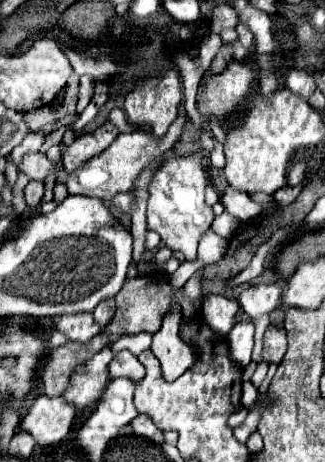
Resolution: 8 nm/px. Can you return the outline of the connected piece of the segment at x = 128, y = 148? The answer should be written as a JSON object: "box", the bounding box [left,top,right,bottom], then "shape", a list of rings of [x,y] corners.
{"box":[20,115,184,201],"shape":[[[178,115],[178,119],[172,123],[170,131],[162,139],[156,139],[144,131],[120,133],[104,153],[100,153],[98,157],[92,157],[90,161],[86,161],[86,165],[82,165],[74,173],[68,173],[60,163],[50,161],[42,153],[26,157],[26,161],[22,161],[22,165],[20,165],[20,171],[24,171],[30,179],[36,179],[36,181],[44,181],[48,175],[54,175],[56,183],[64,183],[68,193],[72,193],[72,195],[86,195],[86,197],[98,197],[102,201],[110,201],[116,193],[134,191],[134,183],[140,177],[140,173],[144,169],[152,167],[154,163],[158,163],[164,157],[164,153],[172,147],[172,143],[178,141],[182,125],[184,125],[184,117]]]}

